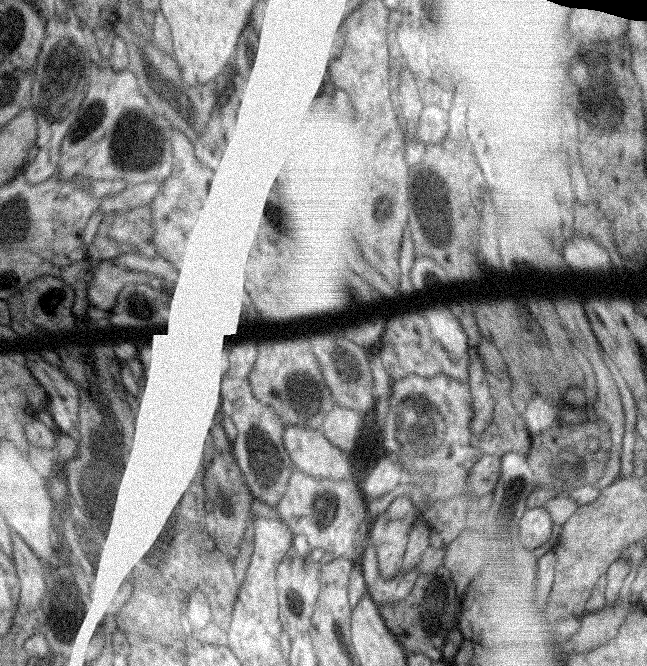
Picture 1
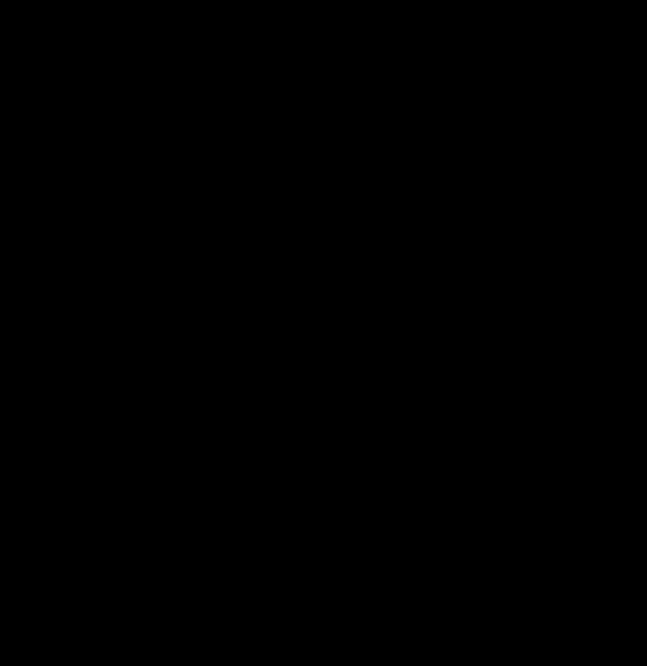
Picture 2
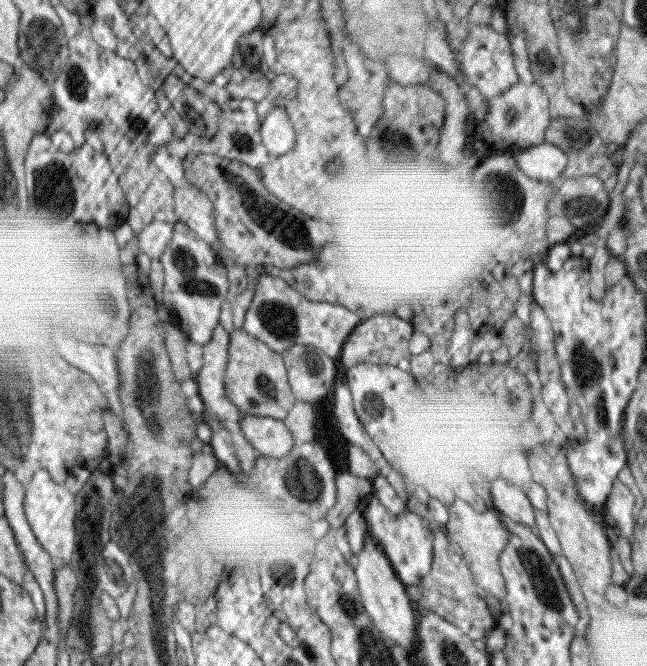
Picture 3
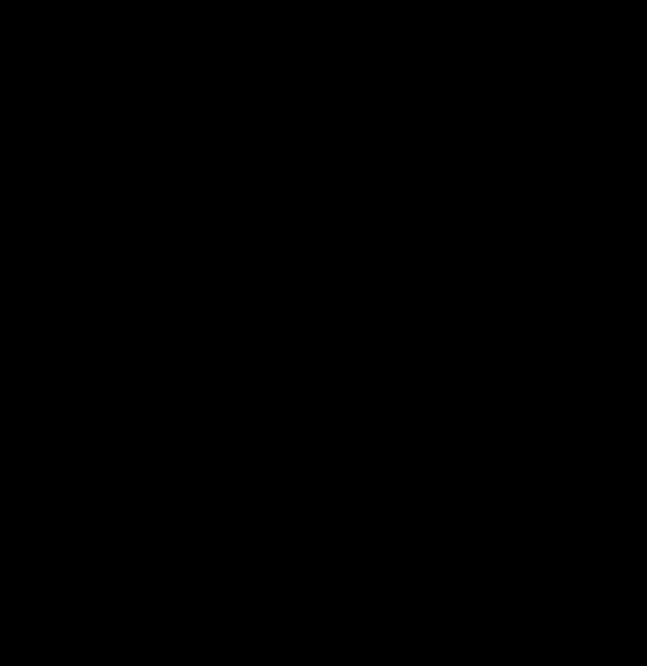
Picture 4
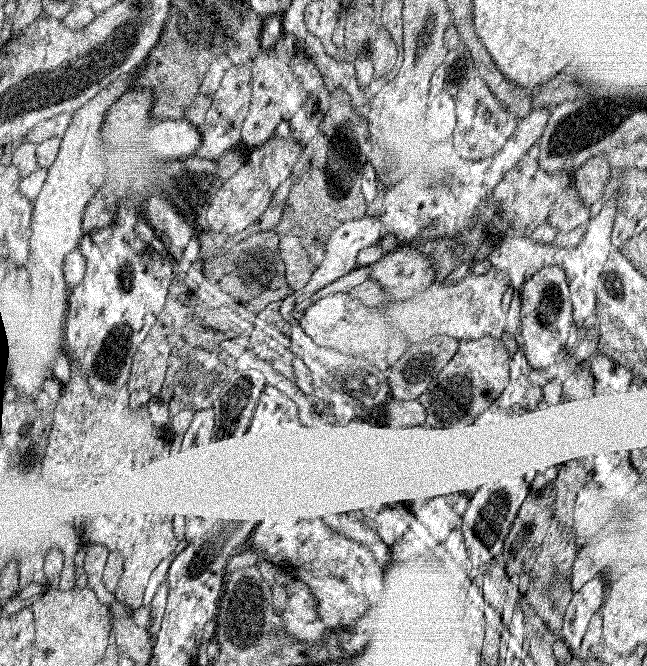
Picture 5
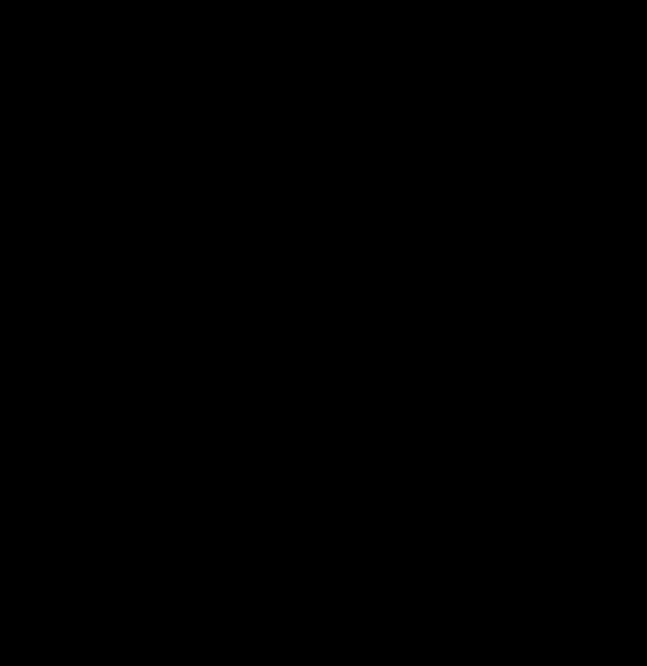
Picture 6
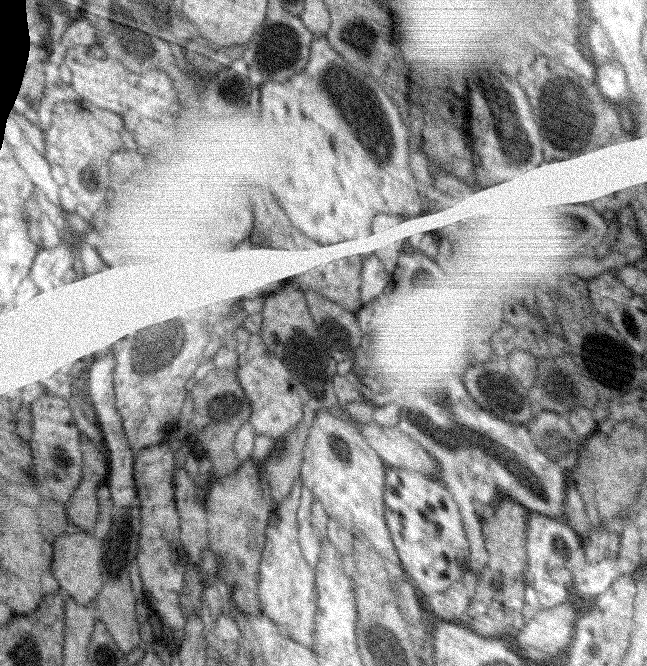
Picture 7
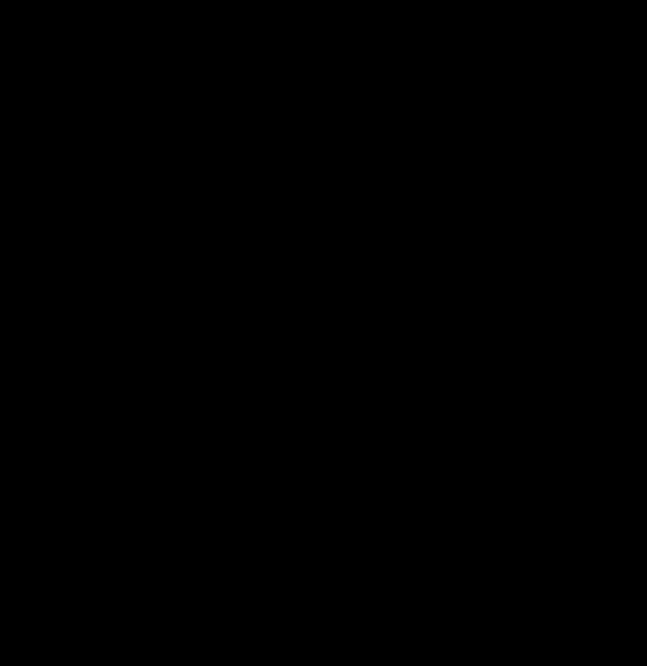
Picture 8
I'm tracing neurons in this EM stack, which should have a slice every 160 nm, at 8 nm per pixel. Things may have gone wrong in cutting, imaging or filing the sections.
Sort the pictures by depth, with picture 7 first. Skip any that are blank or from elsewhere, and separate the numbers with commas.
7, 5, 1, 3

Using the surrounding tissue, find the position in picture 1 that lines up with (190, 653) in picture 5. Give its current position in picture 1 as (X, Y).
(477, 654)

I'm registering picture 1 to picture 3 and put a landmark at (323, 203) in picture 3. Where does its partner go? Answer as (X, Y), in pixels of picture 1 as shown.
(371, 256)

